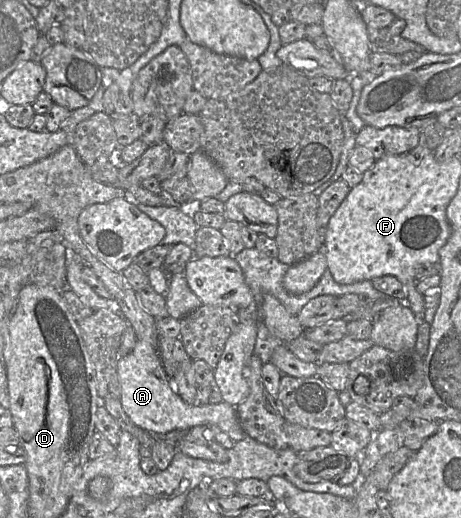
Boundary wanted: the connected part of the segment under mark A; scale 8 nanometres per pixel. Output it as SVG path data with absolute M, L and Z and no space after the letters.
M137 340L129 354L118 358L116 373L121 385L120 402L123 410L135 425L147 432L165 435L173 431L187 431L195 426L215 425L235 443L246 436L236 407L223 401L205 406L185 402L164 370L159 349Z

